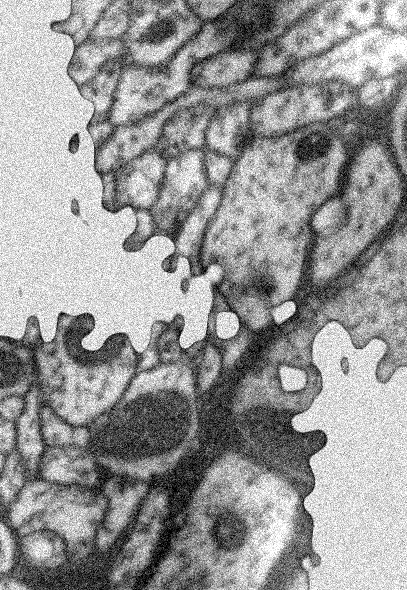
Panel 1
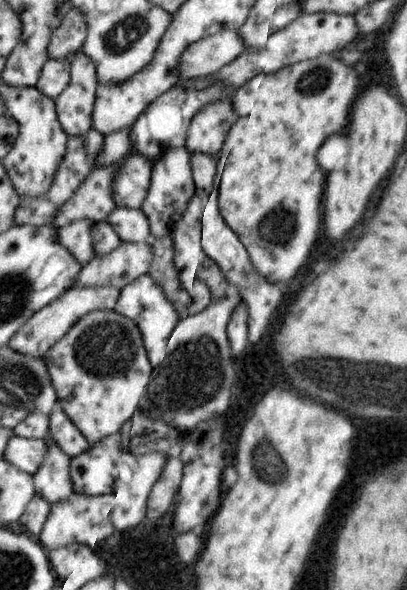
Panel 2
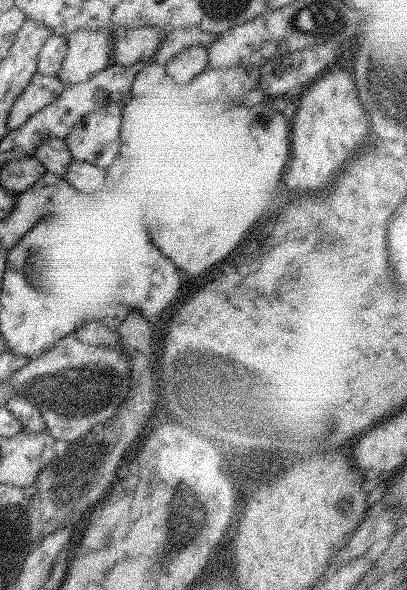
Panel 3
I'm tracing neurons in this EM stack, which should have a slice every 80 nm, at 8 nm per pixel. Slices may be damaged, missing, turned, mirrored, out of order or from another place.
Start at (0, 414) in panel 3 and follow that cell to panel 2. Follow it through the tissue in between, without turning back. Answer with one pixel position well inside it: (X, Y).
(93, 472)

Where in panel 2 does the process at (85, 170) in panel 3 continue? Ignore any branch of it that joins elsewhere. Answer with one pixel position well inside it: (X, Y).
(132, 226)

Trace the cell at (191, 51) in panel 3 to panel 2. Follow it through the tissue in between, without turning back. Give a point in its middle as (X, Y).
(208, 128)

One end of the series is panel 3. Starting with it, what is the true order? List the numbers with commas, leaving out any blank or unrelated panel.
3, 1, 2

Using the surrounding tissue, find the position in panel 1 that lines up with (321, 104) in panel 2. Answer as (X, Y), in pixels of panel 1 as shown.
(323, 166)

